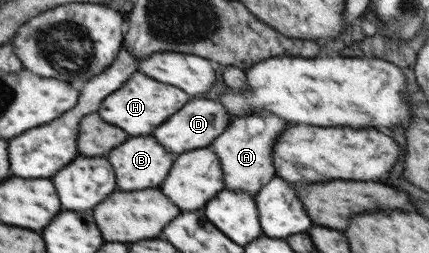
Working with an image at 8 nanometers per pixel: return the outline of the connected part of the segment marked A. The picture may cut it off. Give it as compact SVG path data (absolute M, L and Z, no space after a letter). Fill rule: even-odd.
M262 112L260 114L242 114L241 118L234 118L216 140L208 146L220 158L220 166L224 172L224 184L228 190L242 190L248 194L256 194L265 184L276 176L272 146L278 134L286 128L284 120L278 116Z

